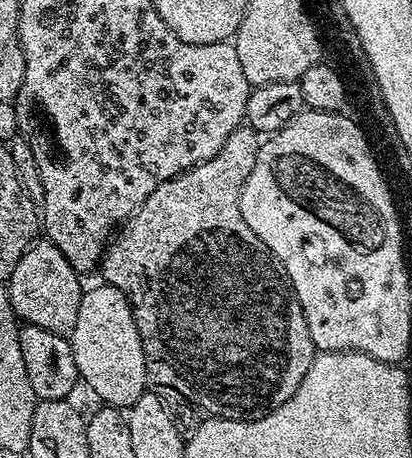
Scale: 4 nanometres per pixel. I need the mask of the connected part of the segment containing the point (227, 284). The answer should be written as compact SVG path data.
M249 124L238 126L236 132L232 132L232 136L228 136L224 148L220 148L220 152L216 152L216 156L212 156L212 160L204 160L199 166L193 166L191 170L177 174L172 180L164 180L164 184L160 184L160 188L156 188L156 192L152 192L152 196L148 196L148 200L144 200L142 207L133 216L126 219L124 225L117 231L116 237L107 245L100 263L100 274L106 277L103 278L105 285L115 286L116 289L122 290L130 302L136 320L136 328L140 332L140 340L147 355L162 358L165 362L171 362L173 366L181 368L193 379L196 386L196 381L198 381L199 388L212 401L219 402L220 405L230 409L227 411L237 412L242 416L250 416L255 412L269 412L277 406L283 406L300 388L308 368L314 363L316 357L312 336L308 336L308 320L304 320L304 312L300 308L300 300L296 296L290 277L276 261L268 244L264 244L264 240L260 240L260 236L256 236L256 232L252 232L252 228L248 228L248 224L240 212L242 189L252 168L258 162L259 149L260 135L258 131Z

